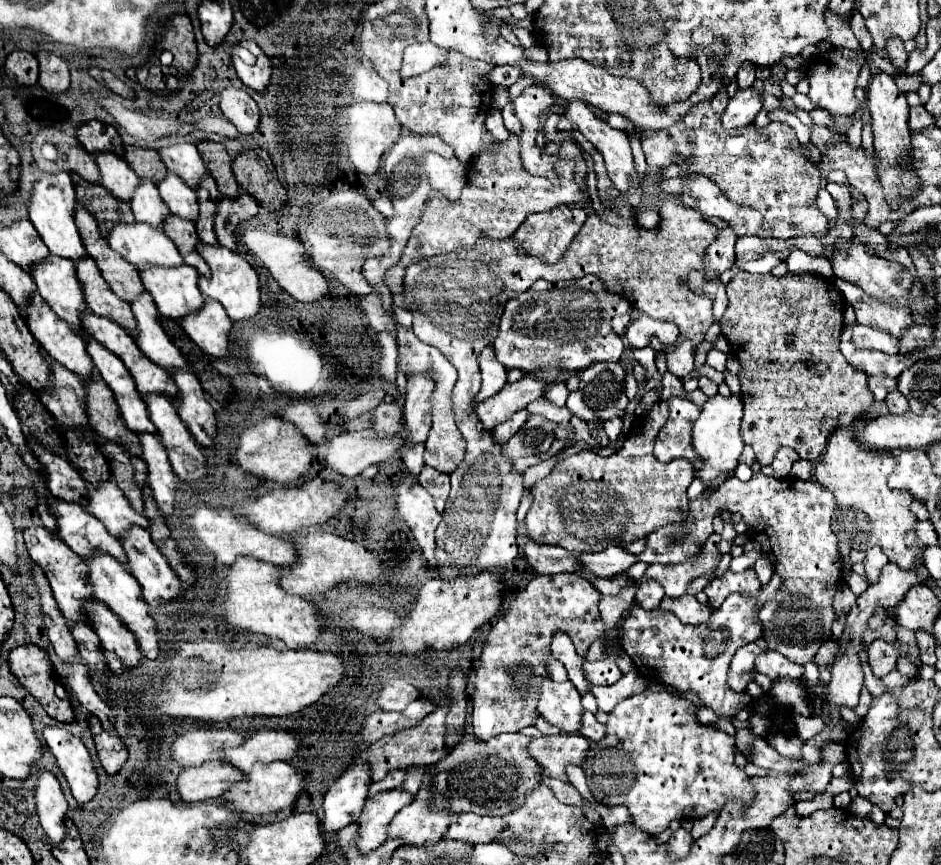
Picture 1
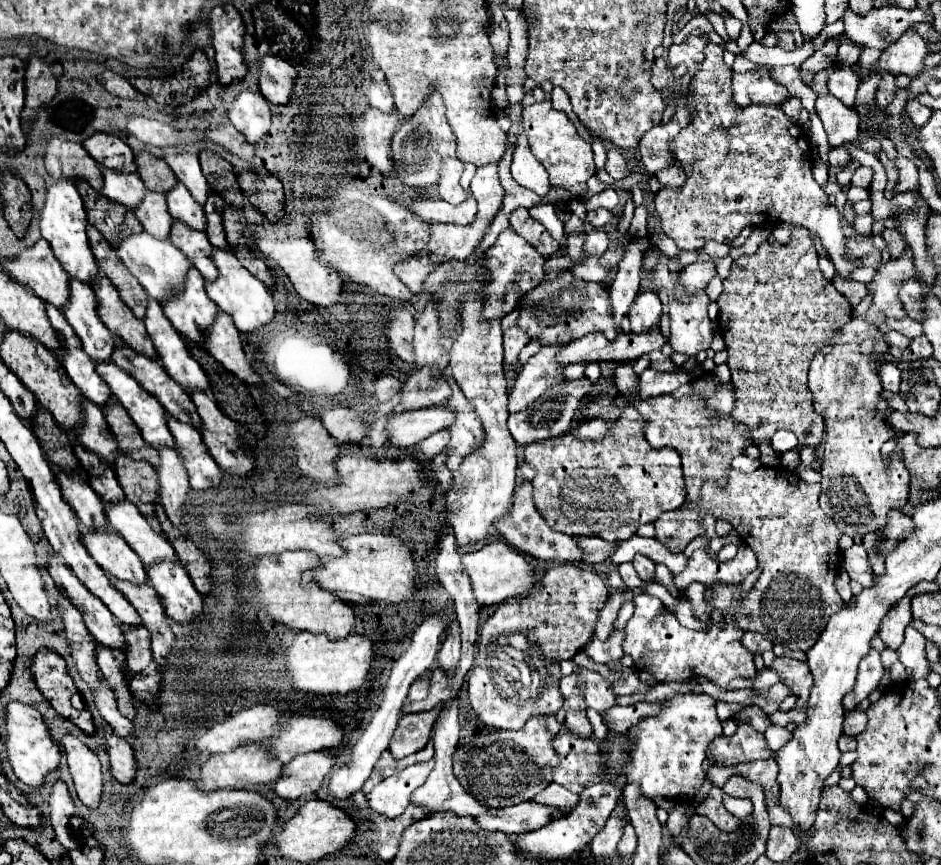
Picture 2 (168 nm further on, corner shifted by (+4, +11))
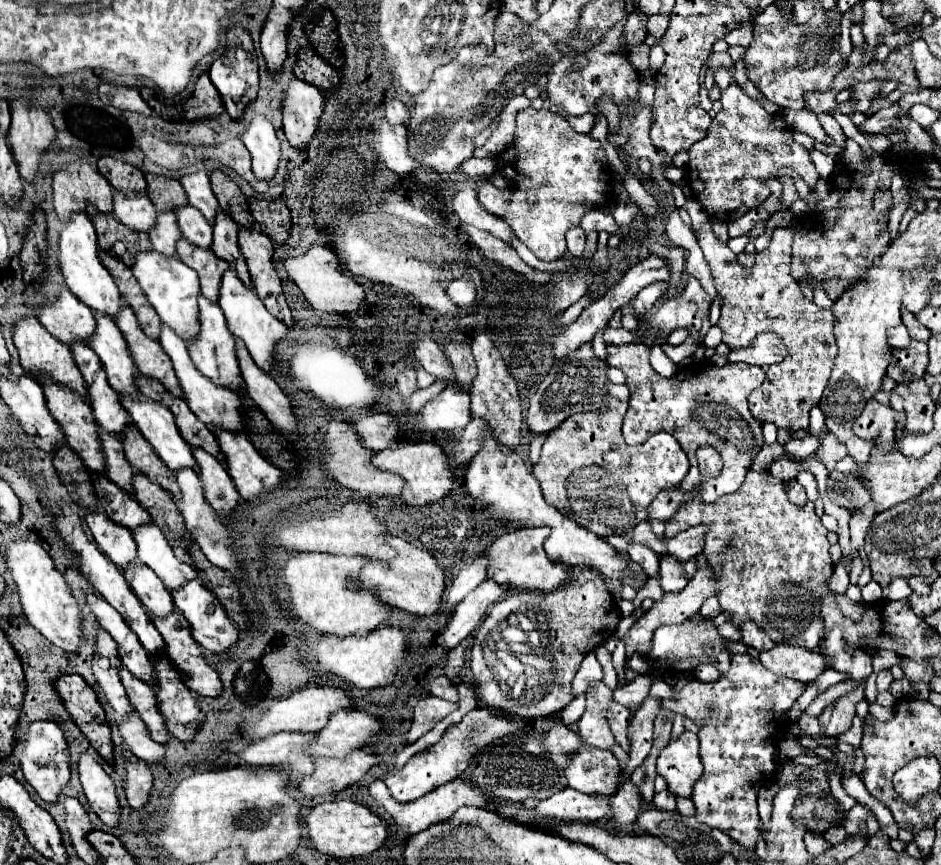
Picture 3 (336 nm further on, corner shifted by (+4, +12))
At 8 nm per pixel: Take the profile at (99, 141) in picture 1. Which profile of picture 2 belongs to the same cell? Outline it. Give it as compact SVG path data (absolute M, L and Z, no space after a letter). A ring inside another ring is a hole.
M96 132L94 136L90 136L84 142L84 148L96 162L100 162L106 168L112 168L112 170L122 172L122 174L136 172L134 152L118 136Z

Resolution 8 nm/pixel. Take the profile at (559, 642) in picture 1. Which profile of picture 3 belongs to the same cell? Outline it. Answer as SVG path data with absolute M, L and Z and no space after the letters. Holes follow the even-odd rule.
M612 699L610 703L610 709L608 709L608 725L610 725L610 731L614 733L614 739L616 743L622 745L624 751L628 751L628 739L626 739L626 731L628 731L628 721L632 719L632 713L620 705L618 701Z

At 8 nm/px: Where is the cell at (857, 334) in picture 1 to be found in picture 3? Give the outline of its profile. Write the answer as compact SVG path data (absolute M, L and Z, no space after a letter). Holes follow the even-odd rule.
M900 324L897 327L891 328L888 341L892 347L896 349L904 349L912 339L910 339L906 327L903 324Z

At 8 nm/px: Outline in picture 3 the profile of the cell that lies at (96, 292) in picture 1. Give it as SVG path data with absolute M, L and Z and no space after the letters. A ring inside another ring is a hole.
M128 305L120 307L120 313L114 317L118 329L122 331L130 355L142 375L150 375L154 379L160 379L160 383L172 393L182 395L180 385L176 385L176 375L172 369L172 361L168 361L168 355L160 349L160 343L156 339L150 339L138 325L132 309Z

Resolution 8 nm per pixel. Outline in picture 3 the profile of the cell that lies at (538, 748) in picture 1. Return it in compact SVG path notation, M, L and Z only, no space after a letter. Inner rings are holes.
M582 747L580 751L568 753L568 769L564 771L568 787L580 793L604 793L616 785L616 773L620 773L618 759L612 751Z

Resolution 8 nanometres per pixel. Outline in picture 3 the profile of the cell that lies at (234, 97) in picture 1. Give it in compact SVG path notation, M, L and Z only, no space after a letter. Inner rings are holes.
M256 115L248 129L240 133L242 143L252 155L252 171L260 179L272 179L280 161L280 141L272 123L264 115Z

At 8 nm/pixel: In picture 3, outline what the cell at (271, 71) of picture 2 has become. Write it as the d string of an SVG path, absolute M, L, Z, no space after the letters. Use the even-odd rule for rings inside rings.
M290 79L282 99L284 133L294 147L304 147L316 131L322 113L320 91L300 79Z

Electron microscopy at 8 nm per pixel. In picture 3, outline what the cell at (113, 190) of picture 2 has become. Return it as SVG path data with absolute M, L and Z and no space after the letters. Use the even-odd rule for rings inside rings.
M114 189L114 217L124 225L146 231L156 219L156 209L146 193L124 193Z

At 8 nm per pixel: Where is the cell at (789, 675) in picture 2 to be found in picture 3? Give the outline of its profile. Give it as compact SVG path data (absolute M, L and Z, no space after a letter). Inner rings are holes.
M732 653L730 659L730 671L722 673L716 683L692 679L674 699L664 699L662 707L672 713L682 713L702 725L698 737L704 773L692 793L696 819L728 833L734 841L752 849L756 847L760 825L756 795L778 769L774 761L778 741L786 733L786 723L790 723L786 711L802 695L806 685L772 673L760 659L750 655ZM708 707L716 707L718 711L710 713Z

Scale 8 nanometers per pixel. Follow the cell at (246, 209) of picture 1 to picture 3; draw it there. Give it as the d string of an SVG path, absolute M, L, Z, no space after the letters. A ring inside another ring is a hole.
M256 225L246 229L240 227L238 231L238 245L240 251L246 259L246 265L250 269L252 285L258 293L258 297L264 301L266 309L274 315L280 317L288 327L294 323L290 307L286 303L286 297L282 293L282 283L280 277L274 271L272 265L272 241L268 235L264 235Z

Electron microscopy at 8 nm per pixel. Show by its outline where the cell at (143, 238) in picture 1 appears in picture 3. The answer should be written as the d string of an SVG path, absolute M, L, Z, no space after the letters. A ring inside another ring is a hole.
M140 251L134 257L132 273L138 279L140 287L144 289L150 305L160 315L162 323L170 325L170 329L174 329L176 335L188 341L188 333L196 329L196 309L198 309L196 295L200 293L198 273L194 269L188 269L188 265L178 257L170 257L158 251Z

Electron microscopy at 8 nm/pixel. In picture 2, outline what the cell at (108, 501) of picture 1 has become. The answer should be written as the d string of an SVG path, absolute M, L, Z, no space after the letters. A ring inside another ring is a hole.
M124 500L118 504L104 506L112 530L118 530L118 534L126 540L126 544L142 558L144 566L152 566L160 560L178 562L172 544L152 530L152 526L146 522L146 518L132 502Z

